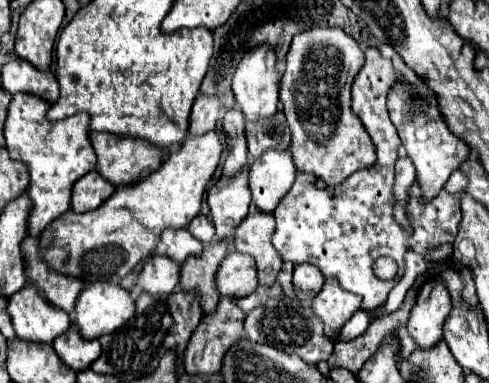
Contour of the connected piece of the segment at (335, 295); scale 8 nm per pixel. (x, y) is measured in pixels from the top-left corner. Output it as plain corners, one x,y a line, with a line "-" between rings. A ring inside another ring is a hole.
326,279
322,291
312,301
312,311
322,321
324,335
330,341
338,339
338,331
358,309
362,309
362,299
344,291
336,279

